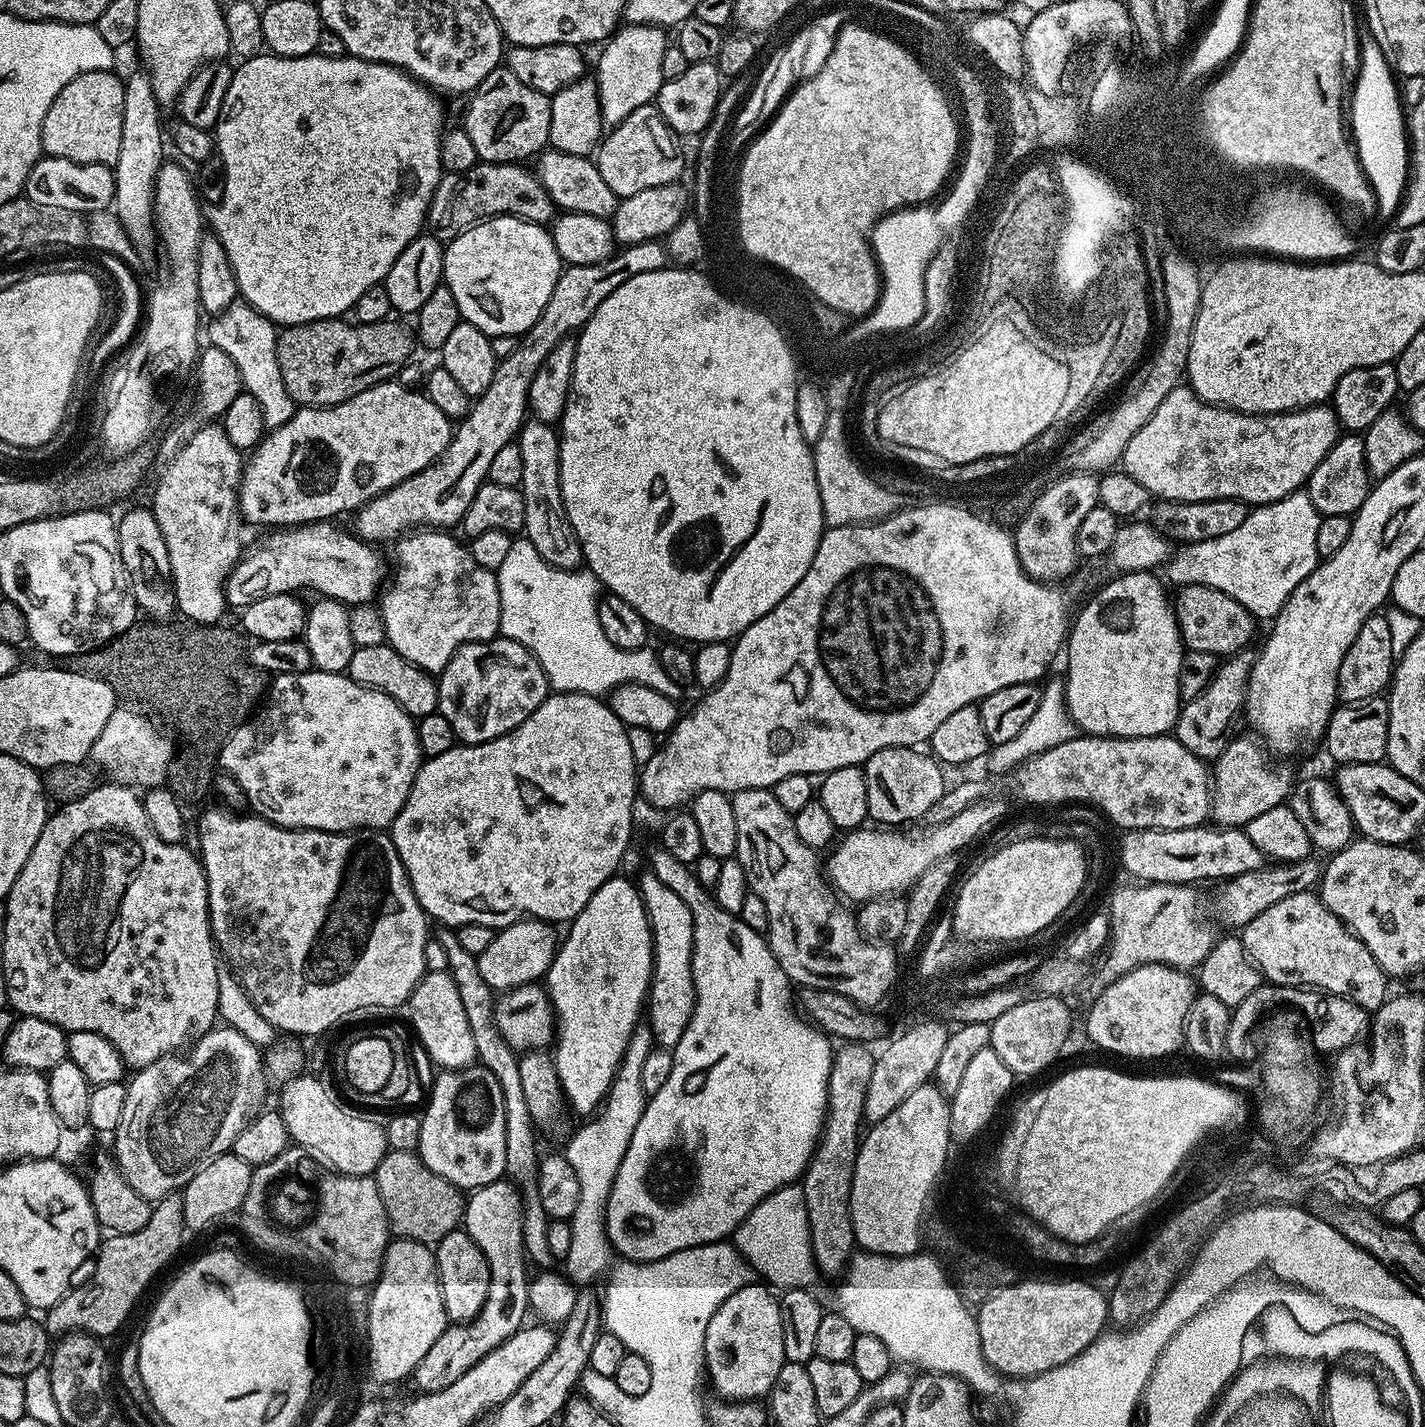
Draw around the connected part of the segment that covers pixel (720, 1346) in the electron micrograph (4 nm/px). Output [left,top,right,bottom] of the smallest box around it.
[706,1283,786,1402]

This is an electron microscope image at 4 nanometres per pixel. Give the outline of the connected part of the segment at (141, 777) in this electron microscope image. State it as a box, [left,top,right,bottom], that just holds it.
[91,706,172,786]

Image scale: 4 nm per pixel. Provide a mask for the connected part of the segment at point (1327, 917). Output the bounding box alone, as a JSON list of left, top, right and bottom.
[1242,891,1390,1010]

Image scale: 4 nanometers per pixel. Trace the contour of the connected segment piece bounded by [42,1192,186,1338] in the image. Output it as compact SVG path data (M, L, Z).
M172 1192L152 1204L150 1222L142 1230L121 1236L112 1234L101 1243L95 1257L92 1285L88 1289L73 1287L53 1308L47 1309L48 1317L42 1320L44 1327L56 1338L76 1333L97 1338L114 1335L127 1322L148 1283L175 1258L184 1235L184 1198L180 1192Z

